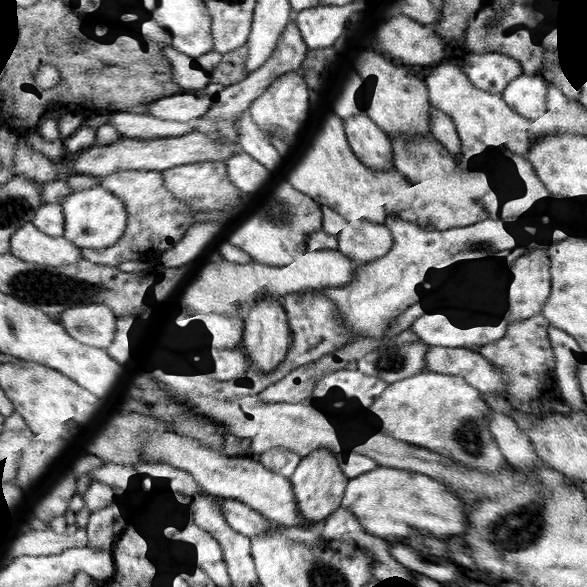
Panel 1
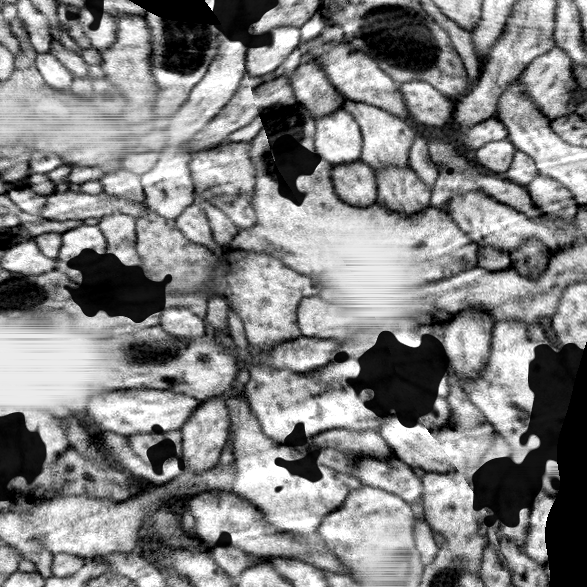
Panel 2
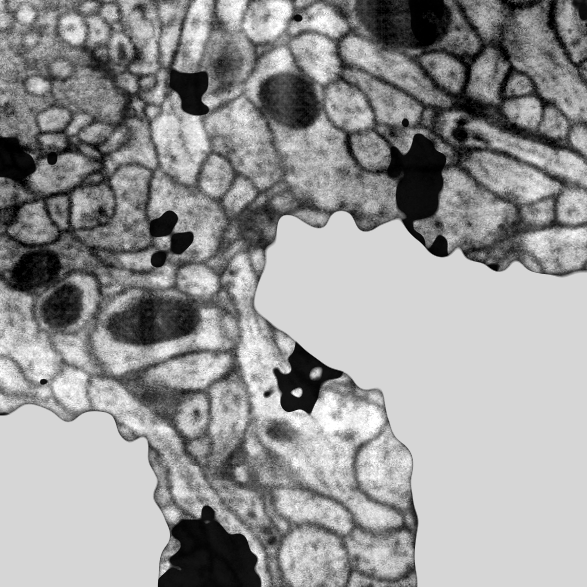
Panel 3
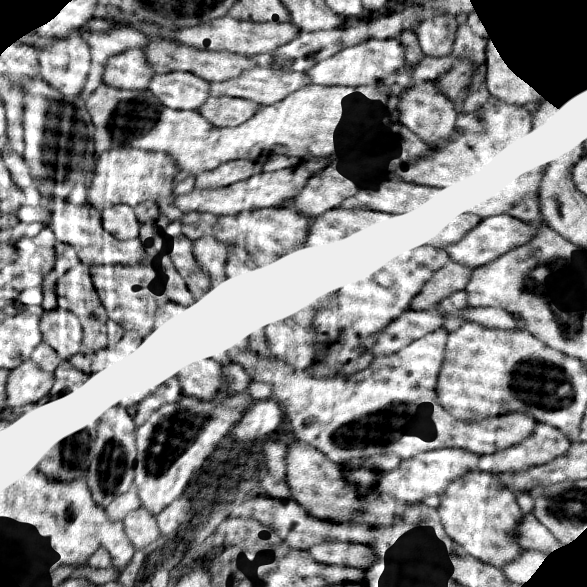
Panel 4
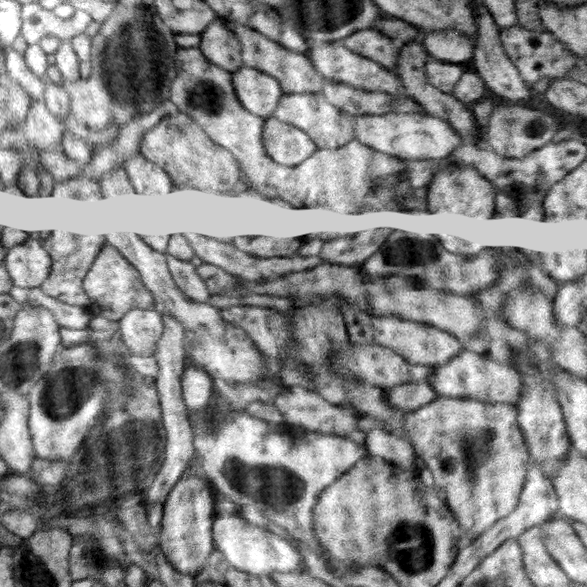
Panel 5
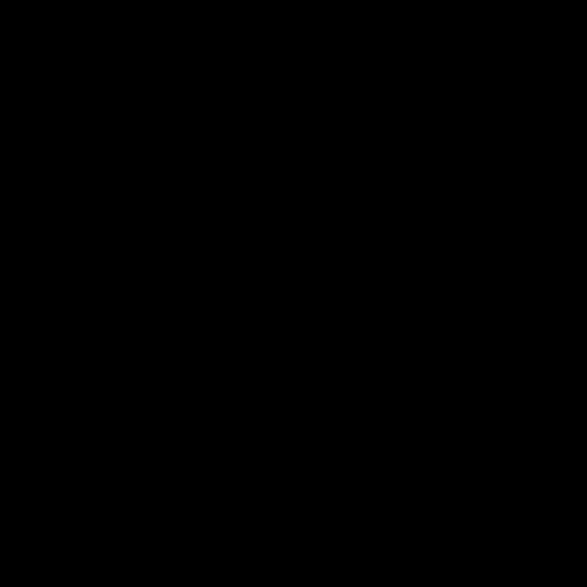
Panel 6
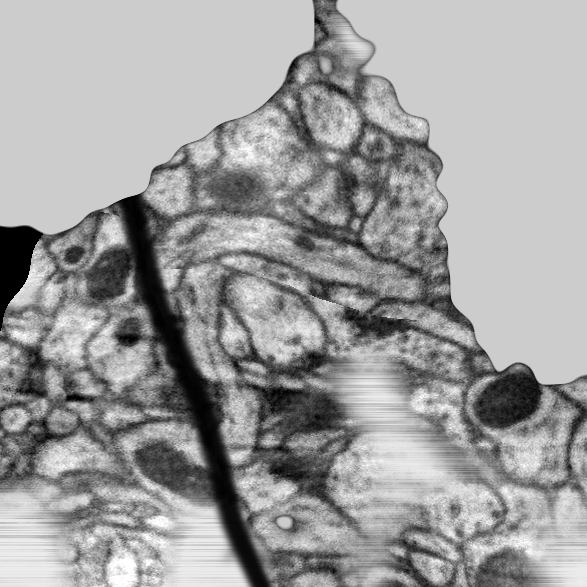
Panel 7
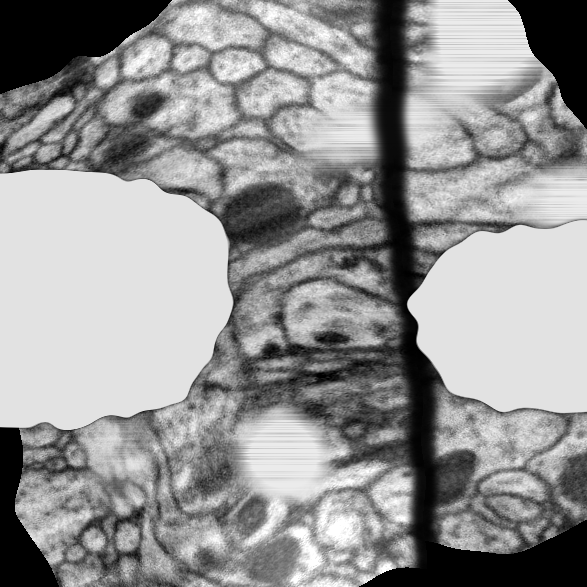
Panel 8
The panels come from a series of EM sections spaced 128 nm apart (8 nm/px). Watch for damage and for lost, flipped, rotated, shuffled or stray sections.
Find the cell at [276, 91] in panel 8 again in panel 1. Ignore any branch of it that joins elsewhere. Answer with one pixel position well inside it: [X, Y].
[431, 165]

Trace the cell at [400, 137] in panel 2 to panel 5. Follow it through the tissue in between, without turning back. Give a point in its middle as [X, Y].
[297, 74]

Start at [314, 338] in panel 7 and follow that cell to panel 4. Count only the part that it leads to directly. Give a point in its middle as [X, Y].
[84, 229]

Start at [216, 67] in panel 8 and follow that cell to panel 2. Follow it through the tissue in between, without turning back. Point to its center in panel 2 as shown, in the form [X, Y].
[338, 137]

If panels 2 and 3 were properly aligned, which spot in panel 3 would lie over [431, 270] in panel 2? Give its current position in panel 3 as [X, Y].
[474, 235]

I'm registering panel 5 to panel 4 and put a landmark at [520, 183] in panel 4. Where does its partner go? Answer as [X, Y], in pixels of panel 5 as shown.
[515, 322]

